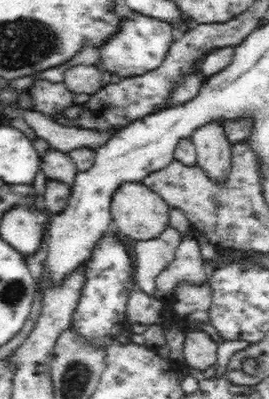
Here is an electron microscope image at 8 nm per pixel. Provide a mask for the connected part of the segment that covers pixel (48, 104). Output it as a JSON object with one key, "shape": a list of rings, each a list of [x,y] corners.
{"shape":[[[36,81],[31,86],[31,97],[35,101],[35,109],[45,115],[55,115],[65,107],[76,105],[74,97],[77,93],[69,91],[69,88],[63,83],[51,83],[51,81]]]}

